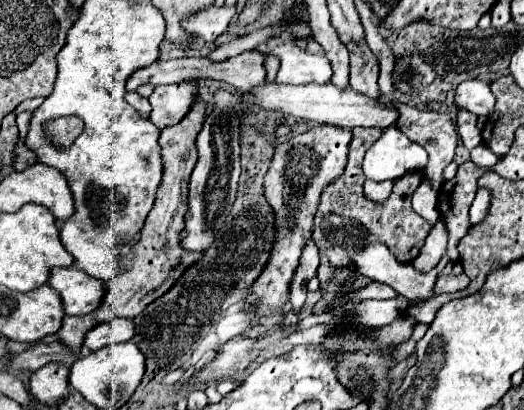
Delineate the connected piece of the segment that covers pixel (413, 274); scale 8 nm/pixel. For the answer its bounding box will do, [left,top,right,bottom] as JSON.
[354,244,450,302]

